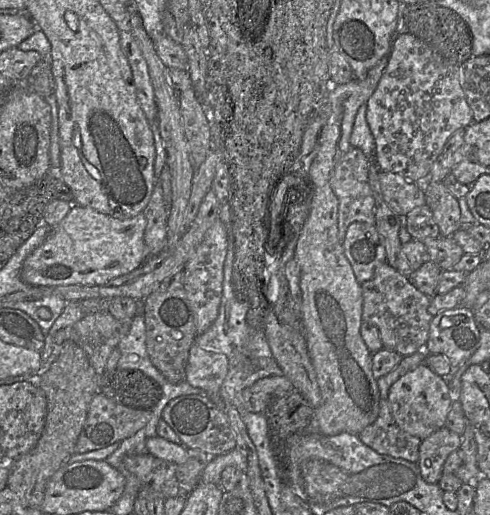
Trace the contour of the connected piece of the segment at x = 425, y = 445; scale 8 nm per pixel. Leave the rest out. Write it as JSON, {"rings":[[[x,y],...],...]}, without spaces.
{"rings":[[[444,427],[422,441],[418,464],[427,483],[439,483],[444,463],[451,453],[460,449],[462,440],[462,436]]]}

